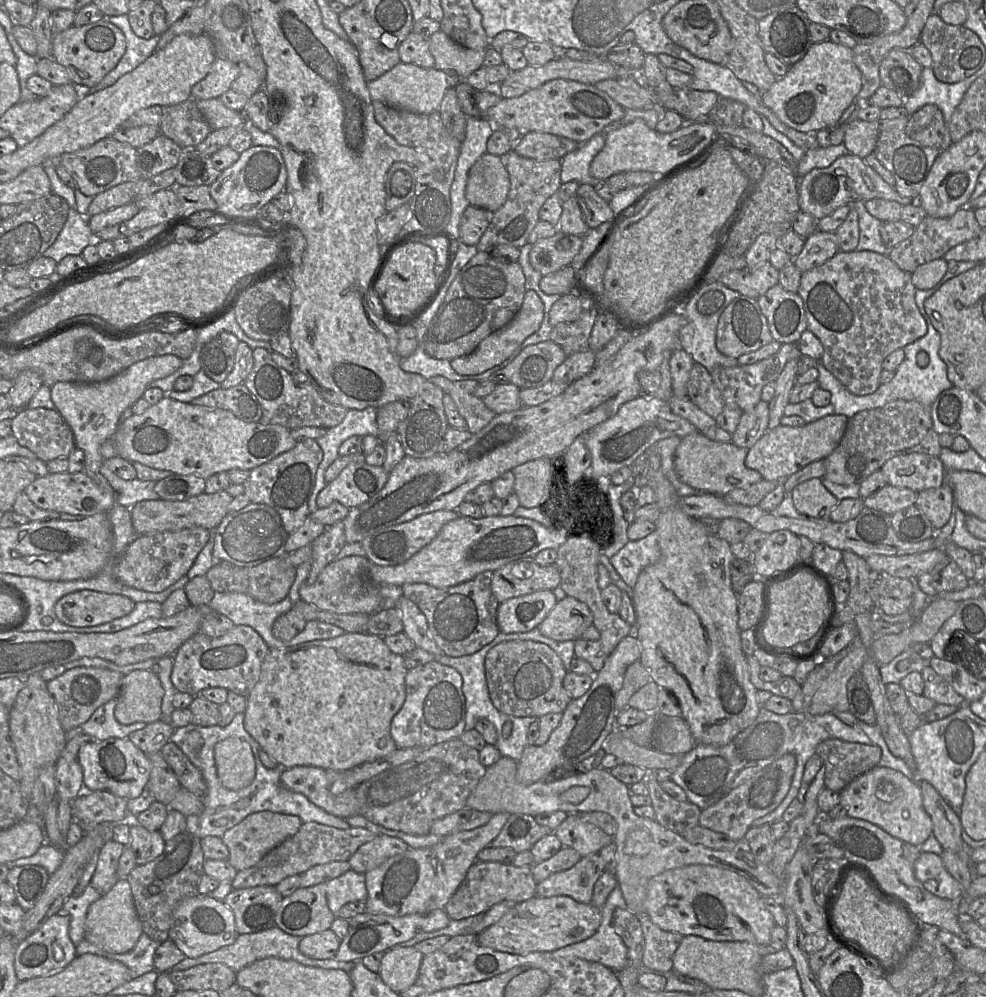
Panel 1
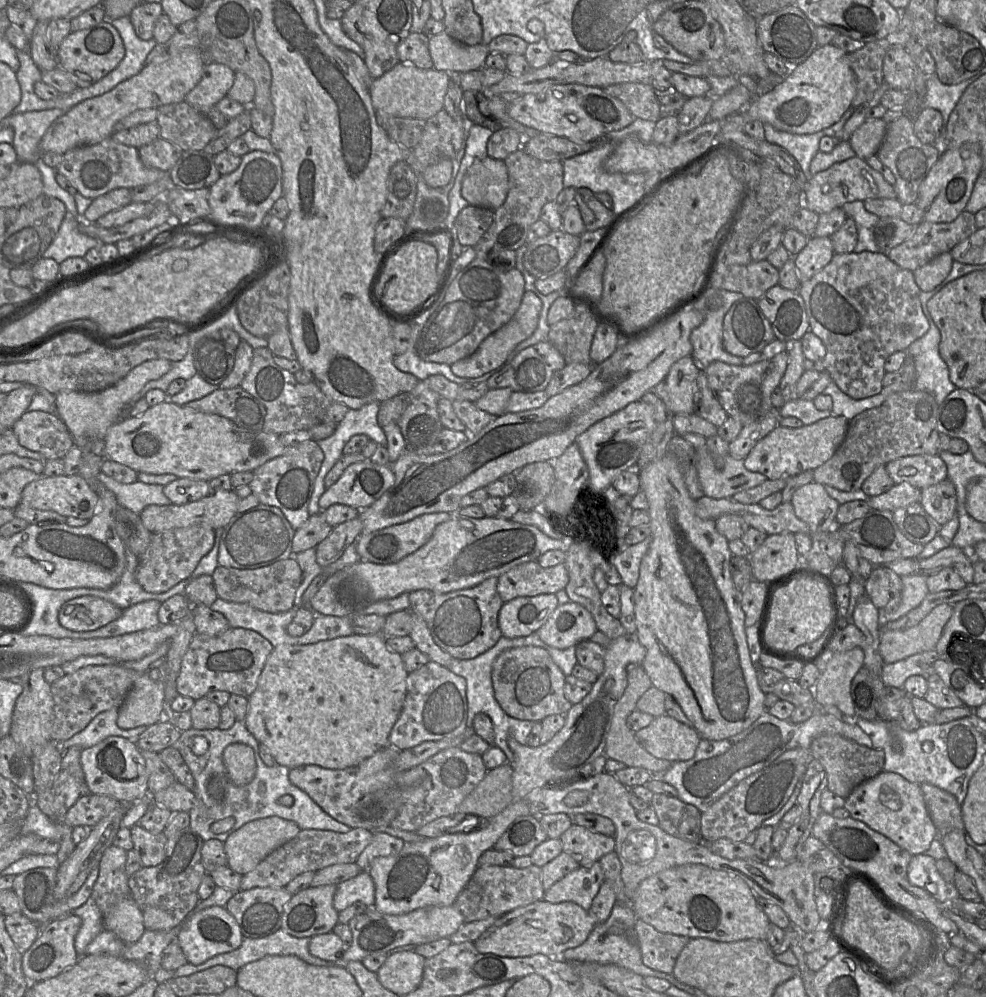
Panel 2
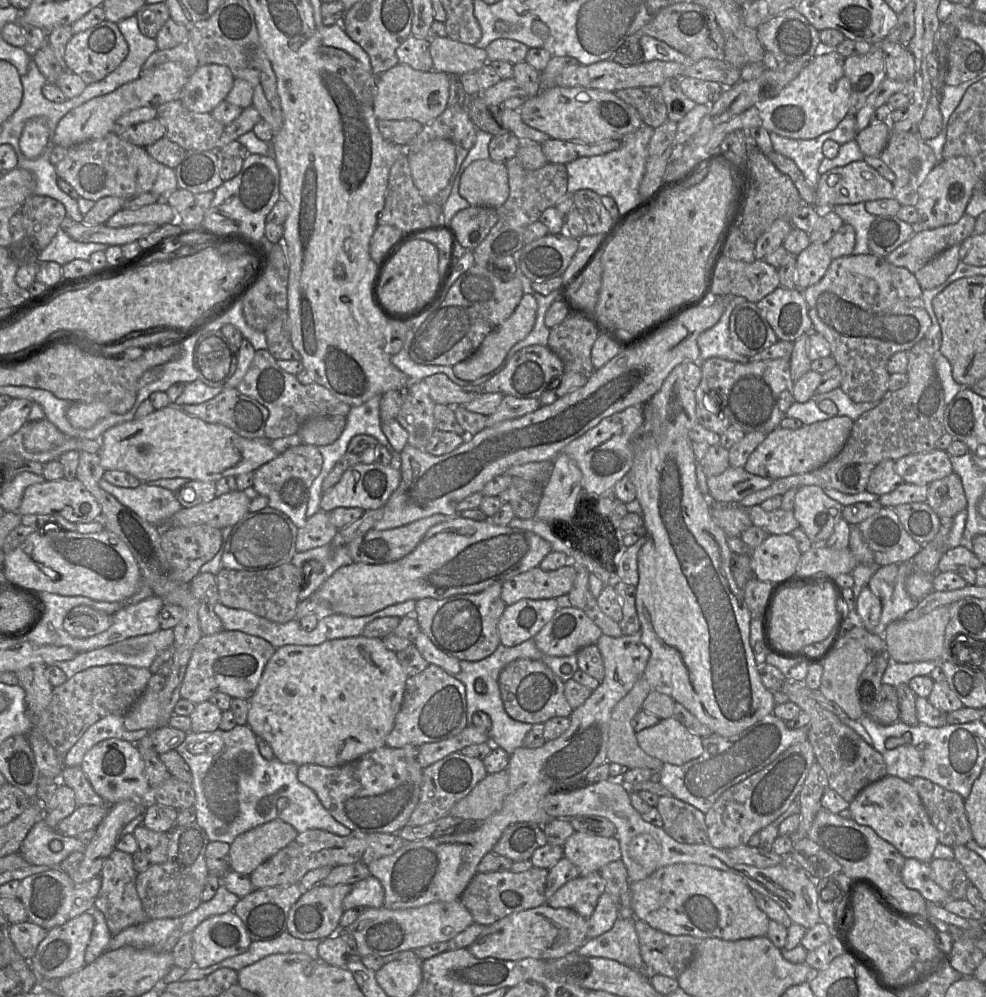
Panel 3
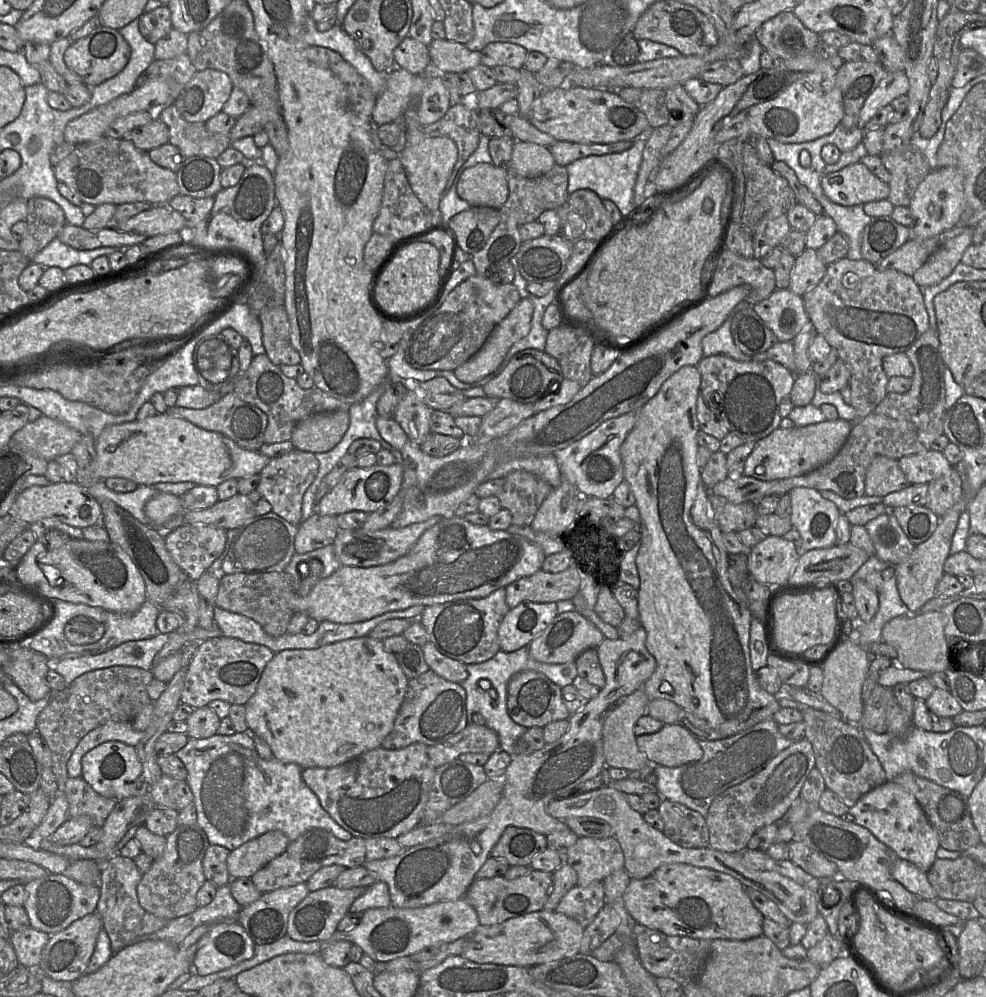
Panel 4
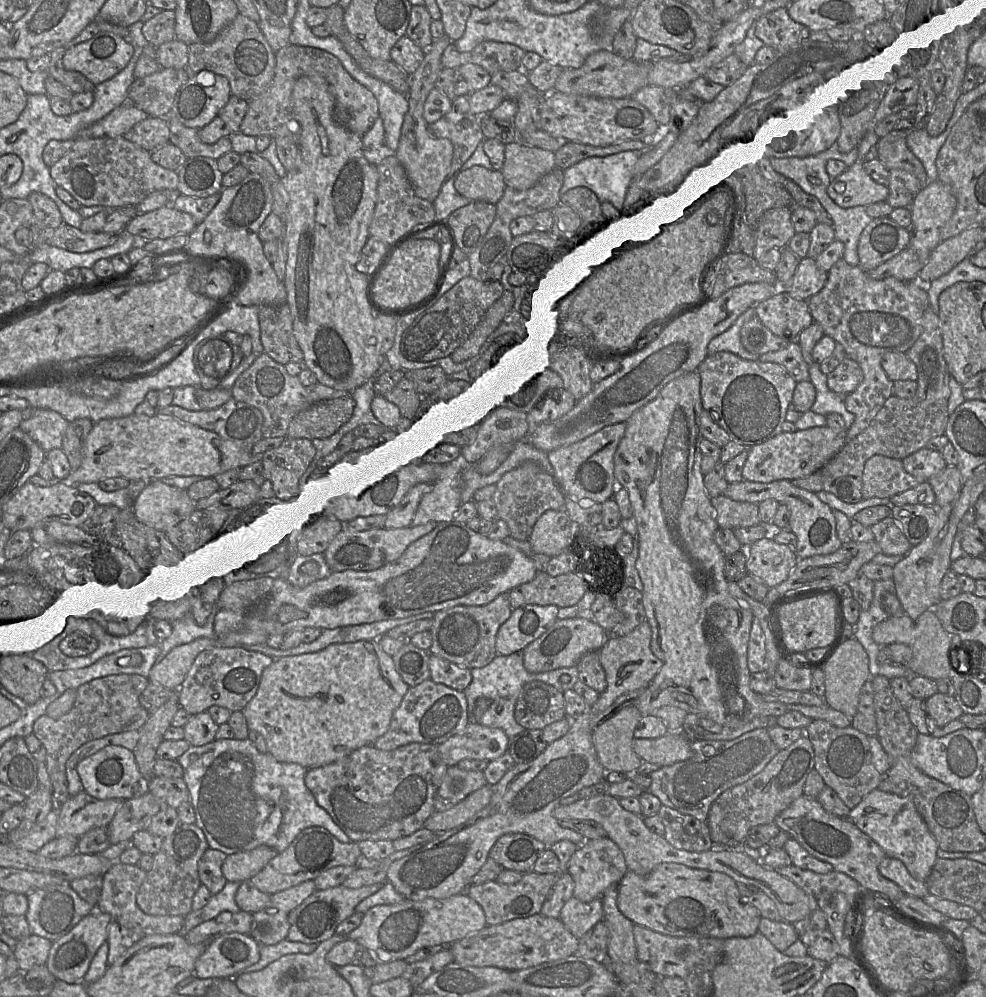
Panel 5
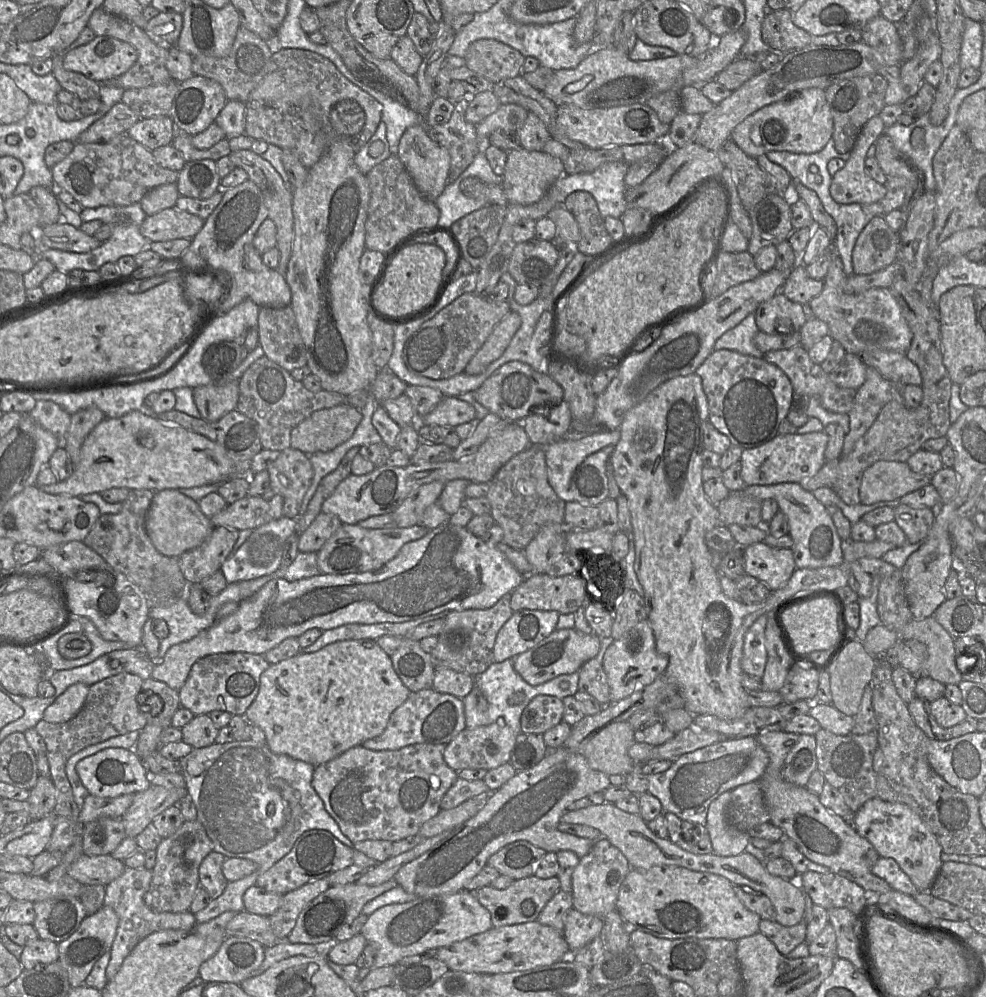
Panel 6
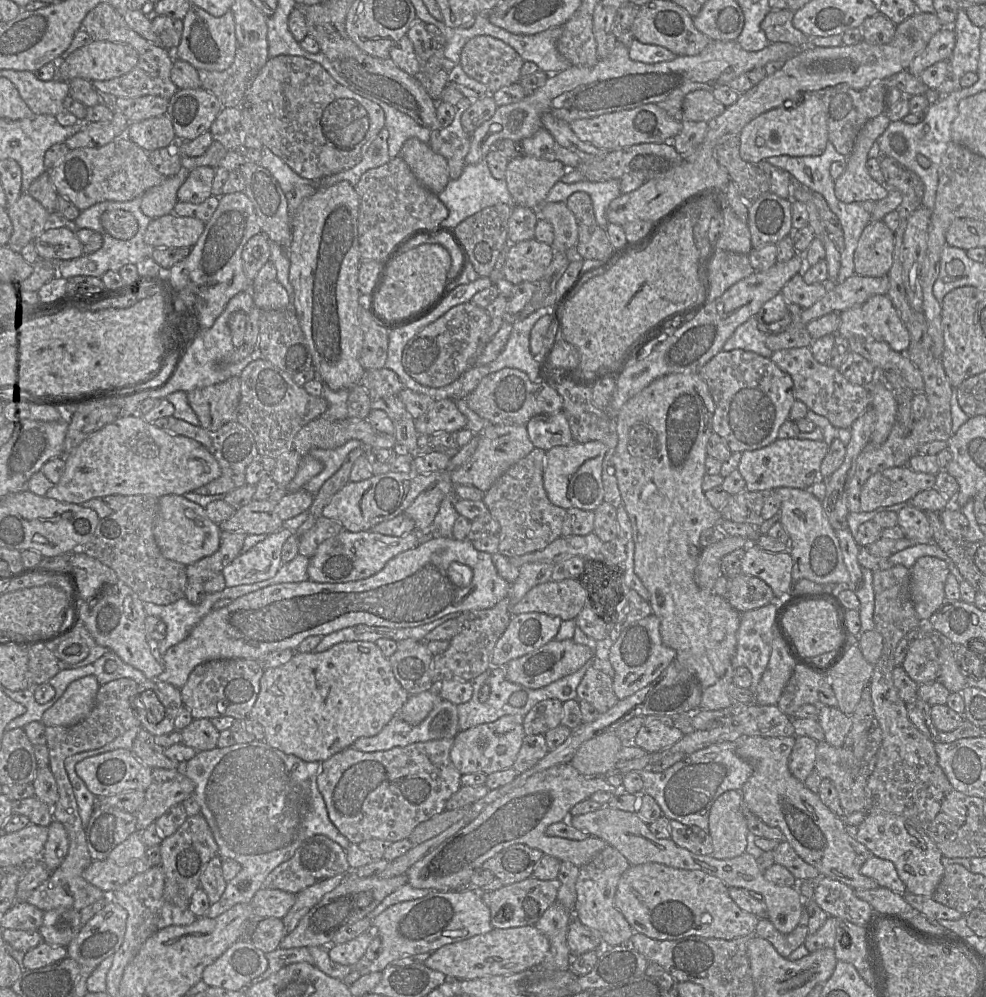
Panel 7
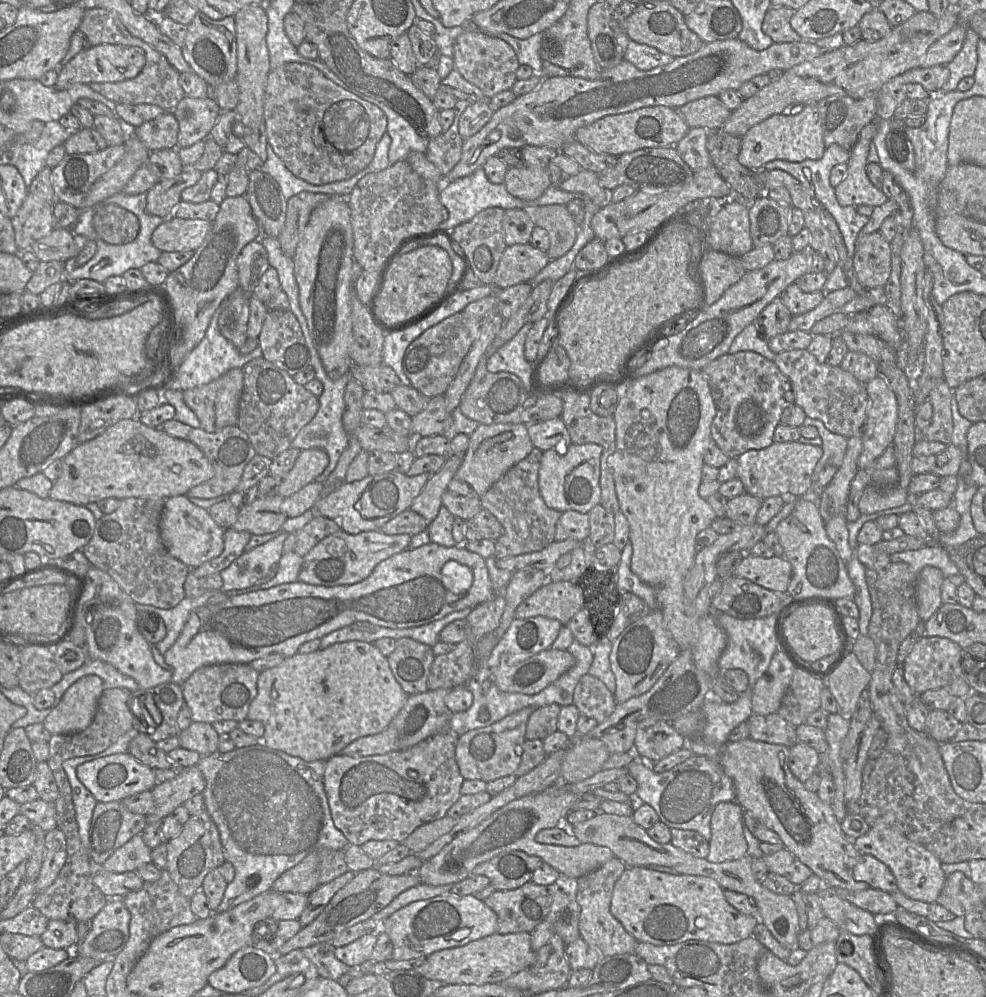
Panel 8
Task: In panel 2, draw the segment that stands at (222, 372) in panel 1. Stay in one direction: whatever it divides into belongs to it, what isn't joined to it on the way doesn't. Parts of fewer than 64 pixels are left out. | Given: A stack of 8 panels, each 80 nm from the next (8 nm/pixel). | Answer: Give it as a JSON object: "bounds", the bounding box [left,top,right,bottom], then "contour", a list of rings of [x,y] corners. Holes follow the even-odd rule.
{"bounds":[194,331,236,385],"contour":[[[214,331],[202,337],[195,346],[194,365],[198,374],[213,385],[220,384],[233,370],[236,349]]]}

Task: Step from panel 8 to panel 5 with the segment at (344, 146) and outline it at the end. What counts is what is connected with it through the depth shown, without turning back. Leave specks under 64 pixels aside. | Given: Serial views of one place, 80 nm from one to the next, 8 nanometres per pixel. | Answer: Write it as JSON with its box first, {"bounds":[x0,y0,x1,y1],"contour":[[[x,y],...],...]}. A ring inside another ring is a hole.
{"bounds":[239,45,379,145],"contour":[[[287,45],[275,52],[274,77],[269,87],[248,102],[247,112],[240,124],[239,132],[247,136],[268,136],[290,138],[298,145],[301,126],[294,117],[292,90],[295,82],[302,76],[319,75],[323,77],[335,99],[333,120],[344,129],[359,136],[366,134],[379,118],[379,105],[374,94],[356,81],[333,54],[306,46]]]}

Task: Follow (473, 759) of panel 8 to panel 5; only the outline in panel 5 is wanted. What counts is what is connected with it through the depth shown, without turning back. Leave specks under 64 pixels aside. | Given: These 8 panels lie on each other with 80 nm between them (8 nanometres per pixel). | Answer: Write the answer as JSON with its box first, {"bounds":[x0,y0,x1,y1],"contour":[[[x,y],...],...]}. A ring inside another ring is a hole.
{"bounds":[437,721,509,767],"contour":[[[470,721],[462,732],[437,747],[442,761],[450,767],[464,759],[495,760],[507,752],[509,738],[500,728]]]}

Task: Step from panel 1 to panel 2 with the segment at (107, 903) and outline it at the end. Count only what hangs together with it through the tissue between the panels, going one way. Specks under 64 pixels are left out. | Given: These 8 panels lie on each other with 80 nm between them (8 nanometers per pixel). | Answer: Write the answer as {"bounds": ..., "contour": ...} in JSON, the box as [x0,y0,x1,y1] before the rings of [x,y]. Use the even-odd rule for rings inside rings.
{"bounds":[103,895,146,944],"contour":[[[131,895],[107,913],[103,922],[104,929],[114,933],[124,944],[137,942],[146,930],[142,913]]]}

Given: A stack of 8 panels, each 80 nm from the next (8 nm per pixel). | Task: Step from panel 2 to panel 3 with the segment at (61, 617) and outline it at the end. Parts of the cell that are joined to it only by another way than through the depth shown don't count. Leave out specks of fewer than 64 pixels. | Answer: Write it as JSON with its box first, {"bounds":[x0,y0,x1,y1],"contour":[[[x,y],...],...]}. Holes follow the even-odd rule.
{"bounds":[63,605,112,638],"contour":[[[79,605],[67,613],[63,627],[73,637],[89,638],[107,630],[112,622],[112,615]]]}

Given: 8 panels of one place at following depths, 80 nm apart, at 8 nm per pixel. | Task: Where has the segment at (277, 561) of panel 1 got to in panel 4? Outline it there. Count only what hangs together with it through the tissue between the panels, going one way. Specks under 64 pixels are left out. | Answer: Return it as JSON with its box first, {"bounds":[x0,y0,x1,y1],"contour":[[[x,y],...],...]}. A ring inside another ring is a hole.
{"bounds":[215,571,296,637],"contour":[[[285,571],[220,574],[215,606],[255,620],[267,634],[276,637],[286,633],[287,626],[294,616],[288,607],[288,601],[294,593],[296,592]]]}

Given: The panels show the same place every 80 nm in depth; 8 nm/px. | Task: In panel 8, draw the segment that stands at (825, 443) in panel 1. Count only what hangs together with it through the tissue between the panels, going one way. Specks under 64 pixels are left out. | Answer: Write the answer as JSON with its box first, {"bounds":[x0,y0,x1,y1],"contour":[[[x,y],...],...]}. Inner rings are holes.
{"bounds":[737,441,823,499],"contour":[[[799,441],[774,442],[760,450],[748,450],[737,457],[737,476],[745,492],[763,499],[771,496],[799,498],[812,486],[812,475],[816,464],[823,455],[821,446],[805,444]]]}

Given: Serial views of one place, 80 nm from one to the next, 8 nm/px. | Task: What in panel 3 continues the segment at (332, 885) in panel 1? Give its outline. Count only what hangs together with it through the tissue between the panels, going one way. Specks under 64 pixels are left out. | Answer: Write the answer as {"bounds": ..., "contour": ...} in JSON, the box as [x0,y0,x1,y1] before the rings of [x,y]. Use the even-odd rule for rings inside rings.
{"bounds":[342,875,384,909],"contour":[[[370,875],[352,885],[351,891],[345,896],[342,906],[348,909],[384,908],[384,890],[381,882]]]}

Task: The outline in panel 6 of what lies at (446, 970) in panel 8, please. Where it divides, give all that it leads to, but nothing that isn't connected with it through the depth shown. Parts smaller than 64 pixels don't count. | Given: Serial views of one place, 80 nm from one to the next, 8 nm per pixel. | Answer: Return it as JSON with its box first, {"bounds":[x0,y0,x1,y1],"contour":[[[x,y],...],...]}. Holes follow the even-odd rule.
{"bounds":[435,920,571,974],"contour":[[[535,920],[521,924],[492,927],[485,932],[470,936],[462,941],[438,948],[435,957],[444,962],[449,970],[477,974],[504,974],[549,965],[566,958],[570,953],[571,951],[564,938],[563,932],[550,926],[542,925]]]}

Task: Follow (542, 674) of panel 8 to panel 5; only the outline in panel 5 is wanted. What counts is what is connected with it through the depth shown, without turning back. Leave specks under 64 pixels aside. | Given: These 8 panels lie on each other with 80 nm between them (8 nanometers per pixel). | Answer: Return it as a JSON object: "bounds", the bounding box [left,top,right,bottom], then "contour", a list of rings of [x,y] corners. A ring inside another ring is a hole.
{"bounds":[523,617,609,673],"contour":[[[575,617],[557,619],[539,638],[524,650],[523,665],[530,673],[543,673],[559,668],[576,666],[579,660],[590,651],[599,651],[608,640],[609,633],[595,621]]]}

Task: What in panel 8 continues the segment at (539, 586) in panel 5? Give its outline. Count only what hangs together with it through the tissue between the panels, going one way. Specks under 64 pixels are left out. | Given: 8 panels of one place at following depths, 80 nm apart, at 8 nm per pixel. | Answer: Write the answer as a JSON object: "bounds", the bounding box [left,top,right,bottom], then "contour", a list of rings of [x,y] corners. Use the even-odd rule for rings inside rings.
{"bounds":[515,581,584,625],"contour":[[[546,581],[517,607],[515,618],[544,616],[566,625],[583,607],[584,594],[575,581]]]}

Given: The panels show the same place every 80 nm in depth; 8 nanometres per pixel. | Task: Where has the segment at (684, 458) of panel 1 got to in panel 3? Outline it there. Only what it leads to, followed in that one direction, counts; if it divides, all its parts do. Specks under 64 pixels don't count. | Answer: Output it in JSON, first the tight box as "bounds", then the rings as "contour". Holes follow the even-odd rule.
{"bounds":[707,467,774,504],"contour":[[[728,467],[723,473],[707,477],[709,500],[714,504],[738,504],[751,493],[767,488],[774,480],[748,473],[743,467]]]}

